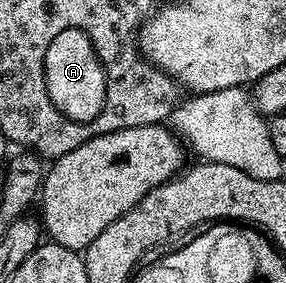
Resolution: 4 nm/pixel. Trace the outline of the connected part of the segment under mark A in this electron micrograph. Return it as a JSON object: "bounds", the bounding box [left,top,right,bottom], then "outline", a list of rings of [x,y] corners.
{"bounds":[45,28,106,123],"outline":[[[69,28],[52,38],[45,51],[45,85],[53,105],[72,121],[90,123],[103,112],[106,105],[105,65],[86,32]]]}

